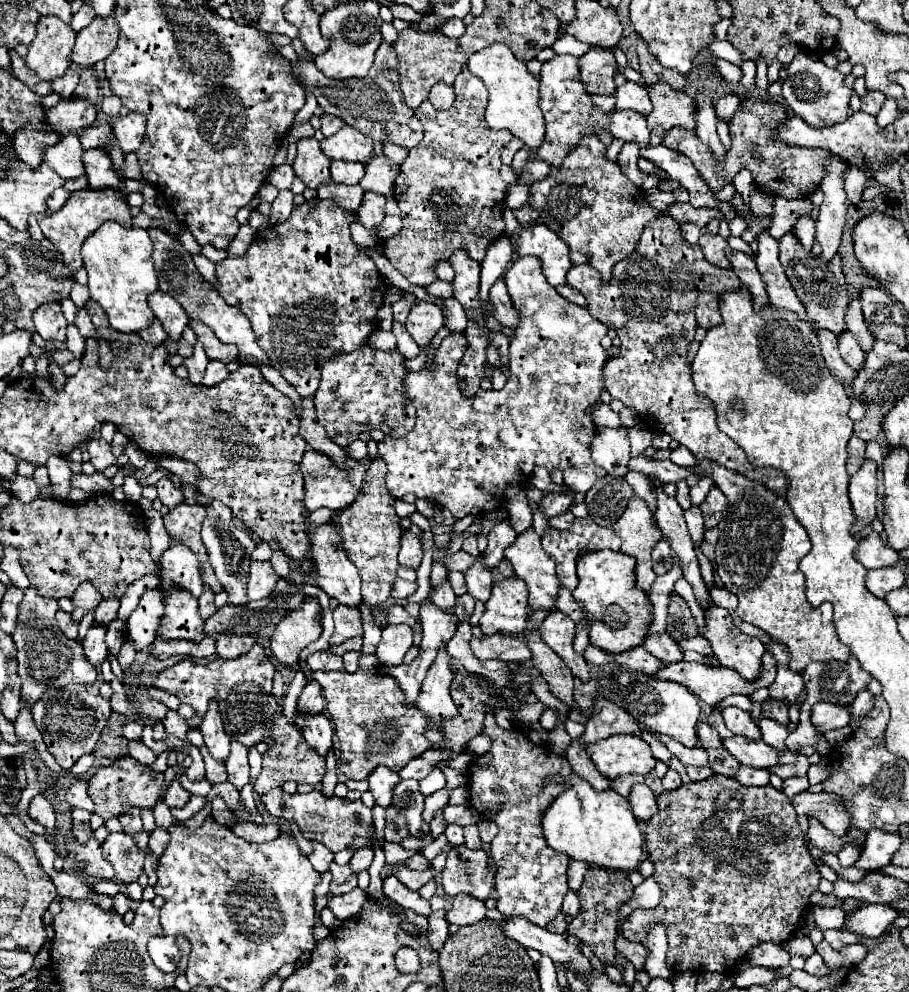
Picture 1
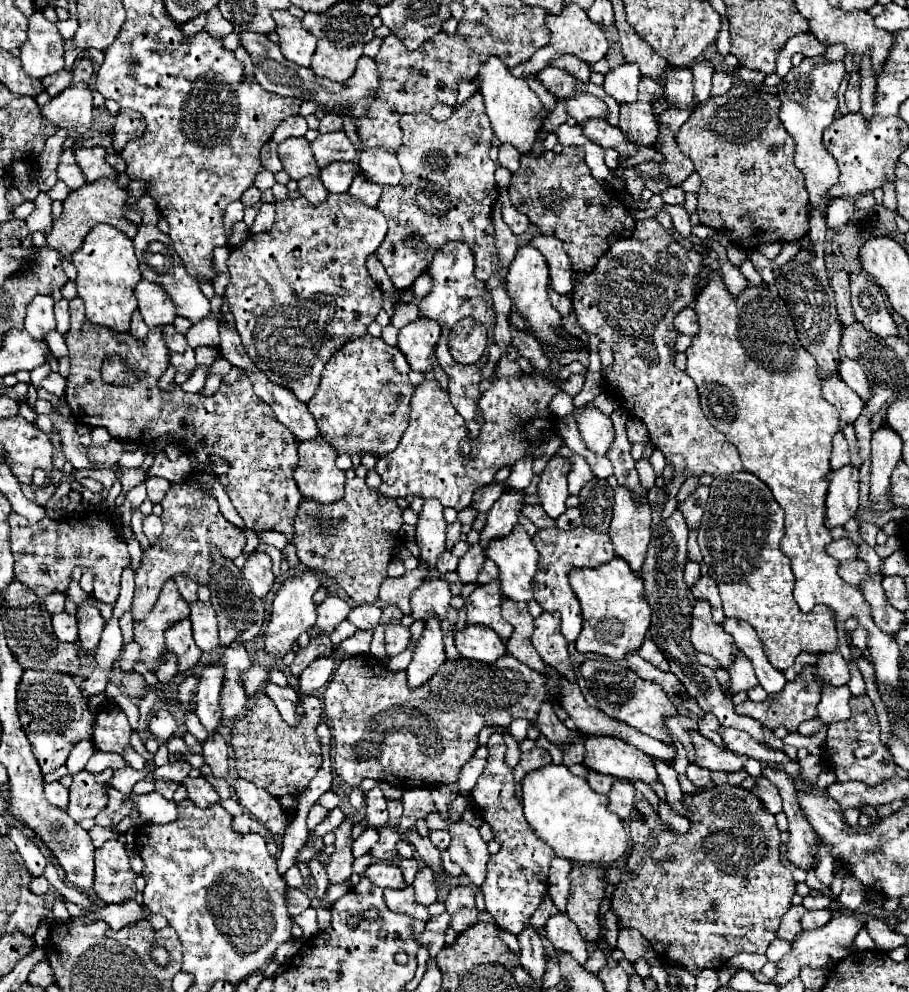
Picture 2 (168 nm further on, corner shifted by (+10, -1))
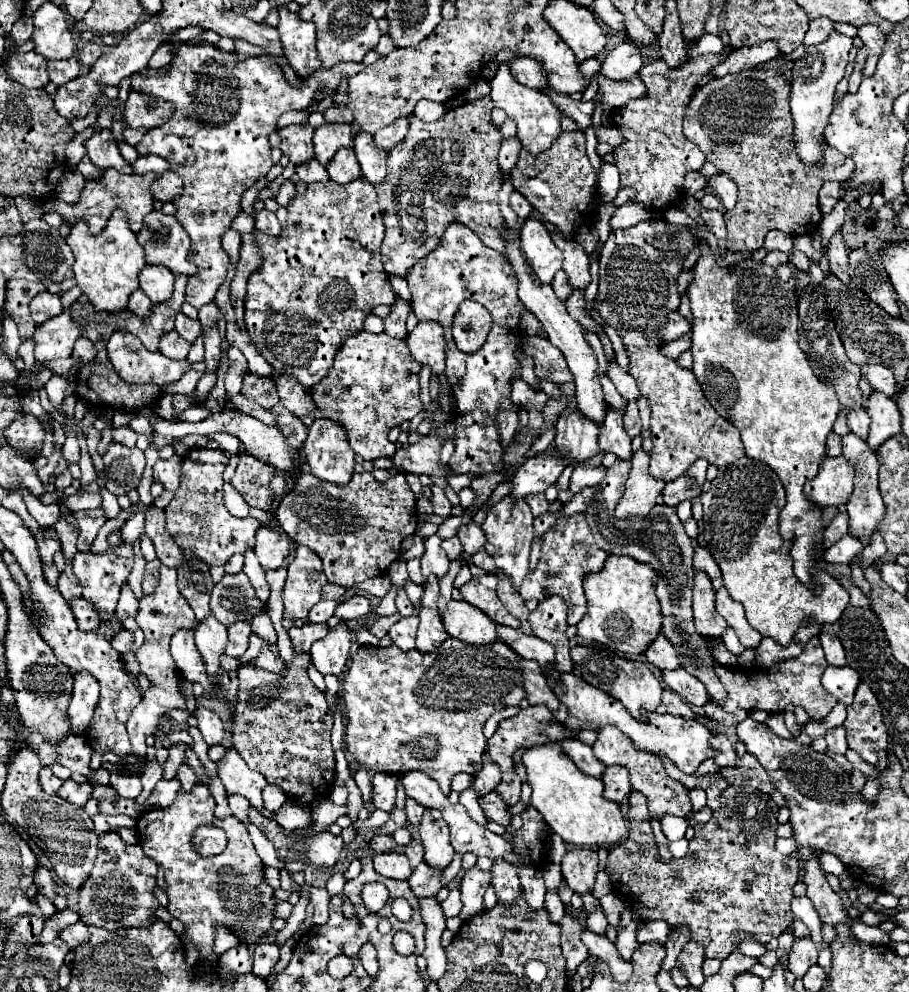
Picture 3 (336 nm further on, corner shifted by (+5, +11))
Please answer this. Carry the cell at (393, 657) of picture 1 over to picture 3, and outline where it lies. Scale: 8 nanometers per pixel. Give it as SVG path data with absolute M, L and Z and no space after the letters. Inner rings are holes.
M406 616L406 618L402 618L400 622L396 622L396 624L390 628L388 636L392 638L392 642L394 642L400 650L406 652L406 650L416 648L416 644L414 644L416 630L418 630L418 618L416 618L416 616Z

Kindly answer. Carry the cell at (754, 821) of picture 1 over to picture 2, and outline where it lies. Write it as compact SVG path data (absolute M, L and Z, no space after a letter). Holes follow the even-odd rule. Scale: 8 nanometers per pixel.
M725 784L695 796L685 796L685 804L693 814L691 828L687 834L673 834L651 810L647 800L637 803L636 809L642 816L629 822L633 846L625 864L625 874L621 874L619 884L615 884L611 908L619 924L639 930L657 954L663 954L663 958L671 962L679 962L691 974L699 974L705 968L717 970L739 952L765 954L775 940L783 914L791 908L797 882L779 862L781 832L775 816L765 812L765 806L753 792Z

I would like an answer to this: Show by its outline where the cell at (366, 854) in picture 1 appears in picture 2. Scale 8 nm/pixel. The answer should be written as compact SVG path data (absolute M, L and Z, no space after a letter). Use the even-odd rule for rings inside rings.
M367 828L355 842L353 842L353 856L359 858L371 850L371 846L379 840L379 834L375 828Z

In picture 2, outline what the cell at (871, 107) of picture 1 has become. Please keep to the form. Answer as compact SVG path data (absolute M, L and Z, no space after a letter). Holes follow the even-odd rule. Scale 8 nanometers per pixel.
M853 68L851 78L849 78L849 88L845 92L845 104L849 112L859 112L859 74L857 68Z

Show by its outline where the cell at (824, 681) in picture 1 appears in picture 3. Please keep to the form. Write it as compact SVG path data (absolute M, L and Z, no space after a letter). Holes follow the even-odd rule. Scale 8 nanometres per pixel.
M832 632L820 634L820 642L822 642L824 654L826 654L826 660L830 666L844 666L846 664L846 654L844 654L842 642Z

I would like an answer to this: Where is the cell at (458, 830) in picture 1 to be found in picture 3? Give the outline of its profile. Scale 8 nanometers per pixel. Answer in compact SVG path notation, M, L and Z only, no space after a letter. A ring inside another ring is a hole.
M426 812L420 824L420 838L424 844L424 862L434 870L444 870L454 858L448 824L444 820L434 820Z

